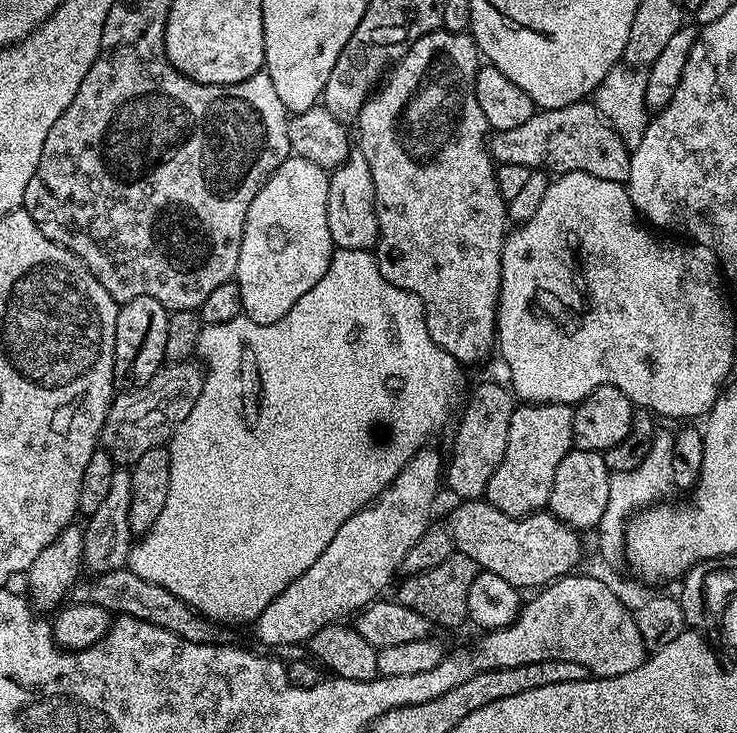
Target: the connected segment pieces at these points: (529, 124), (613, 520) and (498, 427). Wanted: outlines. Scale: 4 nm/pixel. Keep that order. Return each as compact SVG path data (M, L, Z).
M592 102L533 111L532 117L526 122L522 122L522 126L514 126L514 130L493 131L488 137L488 152L492 155L493 161L500 166L513 164L514 166L528 167L531 170L544 169L552 174L585 172L594 174L594 178L602 178L619 184L624 184L627 181L632 161L630 151L623 144L622 138Z
M658 430L650 446L650 454L642 458L642 466L633 472L613 472L608 477L610 494L606 494L606 510L598 525L600 532L600 556L608 564L621 563L624 560L624 529L626 522L637 512L665 499L668 491L673 491L675 435L670 431Z
M480 384L468 396L468 405L460 416L460 429L452 444L452 457L446 460L446 488L461 501L479 500L484 496L498 462L506 454L510 418L514 407L514 396L507 387L500 384Z

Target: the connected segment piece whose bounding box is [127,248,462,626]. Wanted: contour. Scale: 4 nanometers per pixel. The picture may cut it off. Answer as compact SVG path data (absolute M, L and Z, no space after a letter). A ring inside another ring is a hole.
M345 248L333 251L330 266L326 274L318 278L318 286L306 290L306 294L302 294L302 298L298 298L298 302L294 302L278 322L259 324L237 314L217 324L205 323L200 330L195 355L206 369L204 385L194 402L194 410L186 414L186 422L174 430L166 445L172 459L170 494L166 494L166 506L162 506L158 522L154 522L154 526L133 543L127 567L138 574L138 578L146 578L146 582L170 590L170 594L209 620L224 626L236 624L239 620L252 622L262 614L262 610L266 610L266 606L270 606L270 602L274 602L274 598L278 598L278 594L282 594L282 590L286 590L286 586L290 586L290 582L294 582L294 578L306 574L306 570L318 562L318 554L330 546L330 538L338 534L342 522L372 503L382 489L388 488L406 462L410 462L410 458L414 458L414 454L425 447L431 441L428 439L447 422L452 399L460 388L462 365L434 342L434 338L430 338L424 307L415 292L407 292L386 282L371 251Z

